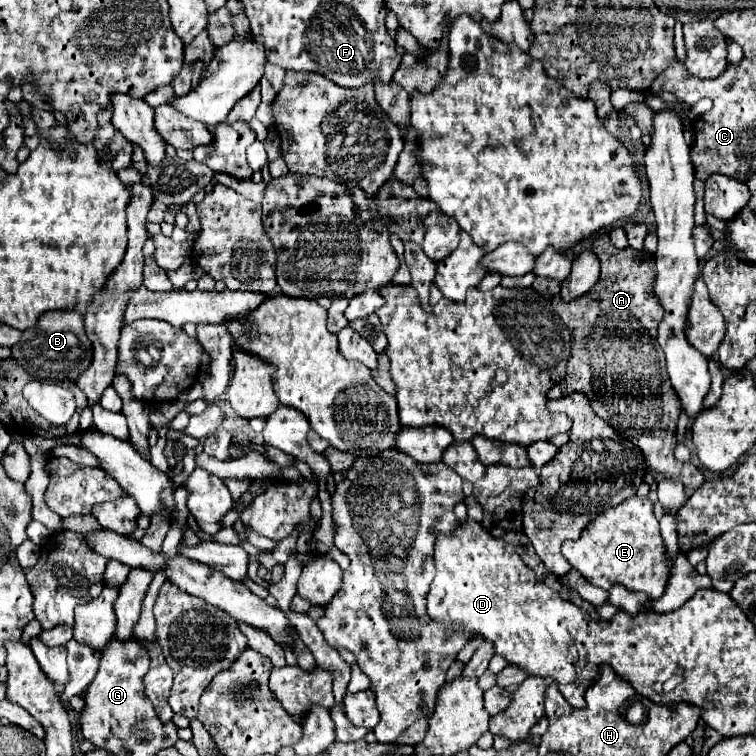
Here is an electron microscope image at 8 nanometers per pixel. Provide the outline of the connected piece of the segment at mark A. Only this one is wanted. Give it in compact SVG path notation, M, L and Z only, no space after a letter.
M606 234L598 236L592 244L594 254L600 260L600 280L580 296L578 300L564 302L560 296L552 298L552 306L556 314L564 320L572 334L572 358L568 362L568 374L562 380L562 384L556 384L548 396L550 398L562 398L572 392L586 394L588 400L592 402L594 412L604 418L622 438L628 438L634 446L638 446L648 462L648 472L660 474L660 480L680 480L686 486L688 496L696 492L696 488L704 482L704 474L698 470L698 480L694 476L694 470L690 474L690 468L686 464L678 462L674 458L674 448L676 448L676 424L678 424L678 414L682 410L680 400L676 392L672 392L672 384L668 384L668 374L664 368L664 354L662 348L656 342L656 328L660 322L660 304L656 296L652 296L652 280L654 280L654 262L642 258L640 254L632 248L616 250Z

